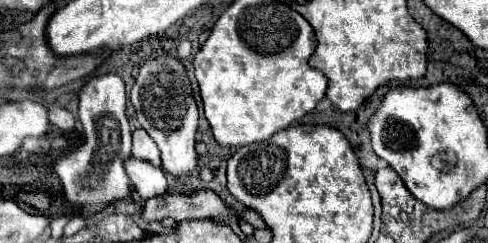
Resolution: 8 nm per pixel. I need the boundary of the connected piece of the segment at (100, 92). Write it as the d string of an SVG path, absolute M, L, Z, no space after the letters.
M116 73L100 75L90 79L78 93L80 107L78 119L84 127L84 143L72 153L60 157L54 169L64 185L64 195L70 203L82 205L84 209L102 209L116 201L130 199L130 179L124 171L124 159L130 155L132 133L126 117L126 93L124 81Z

